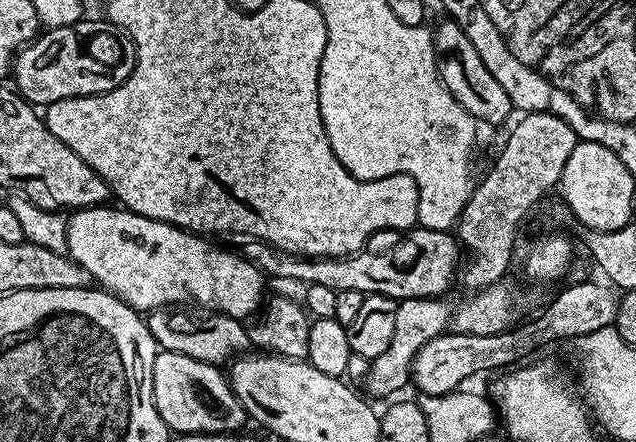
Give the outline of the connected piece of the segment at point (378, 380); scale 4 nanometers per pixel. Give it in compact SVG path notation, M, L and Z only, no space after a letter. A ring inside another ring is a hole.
M417 297L398 302L396 332L392 335L392 347L388 347L384 355L371 361L370 370L364 378L364 386L366 385L367 389L365 392L371 398L390 396L393 398L398 395L393 393L398 393L406 384L407 386L411 384L414 360L420 354L420 349L451 328L452 305L448 302L449 300L441 297Z

